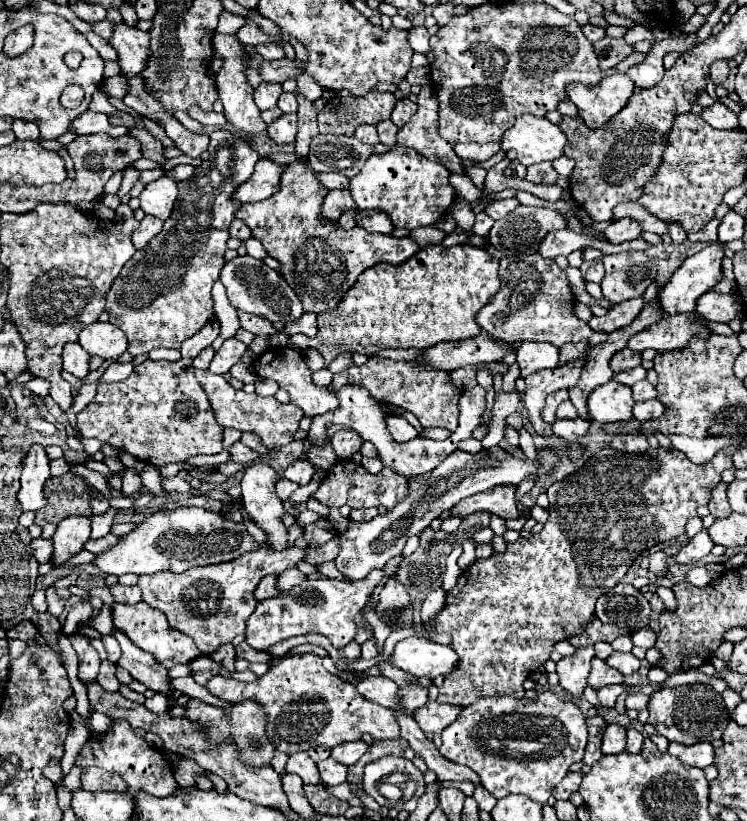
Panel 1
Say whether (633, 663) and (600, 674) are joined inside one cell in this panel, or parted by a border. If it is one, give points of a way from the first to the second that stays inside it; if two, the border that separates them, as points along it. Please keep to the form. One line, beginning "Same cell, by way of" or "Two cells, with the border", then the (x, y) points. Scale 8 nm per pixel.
Two cells, with the border (605, 661), (605, 663), (607, 663), (609, 667), (612, 667), (614, 670), (619, 671), (619, 673), (622, 673), (624, 676)

